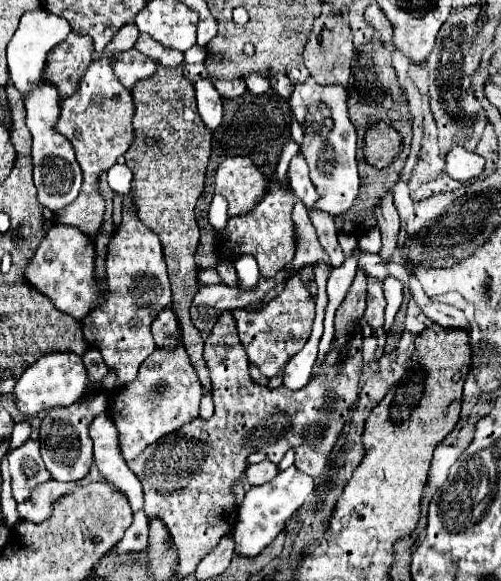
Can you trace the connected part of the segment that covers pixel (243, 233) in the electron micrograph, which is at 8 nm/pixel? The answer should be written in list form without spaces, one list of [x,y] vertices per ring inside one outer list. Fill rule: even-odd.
[[[276,173],[268,175],[268,191],[256,203],[252,211],[240,217],[230,217],[226,223],[226,229],[216,235],[216,251],[220,257],[236,259],[240,255],[252,255],[258,261],[260,275],[262,277],[274,277],[278,271],[282,271],[286,265],[292,263],[294,251],[296,251],[296,239],[294,239],[294,225],[292,225],[292,207],[298,201],[294,193],[290,193]]]

